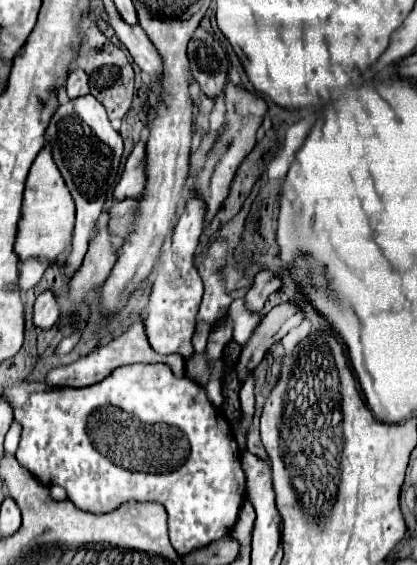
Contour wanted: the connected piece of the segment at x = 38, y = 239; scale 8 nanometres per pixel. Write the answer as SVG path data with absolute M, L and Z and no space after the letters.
M44 145L38 153L36 161L30 167L26 189L24 189L24 203L22 203L22 219L18 223L18 239L16 239L16 253L22 261L28 257L46 257L50 263L58 261L60 253L66 249L74 227L74 201L72 195L52 159L52 147Z

